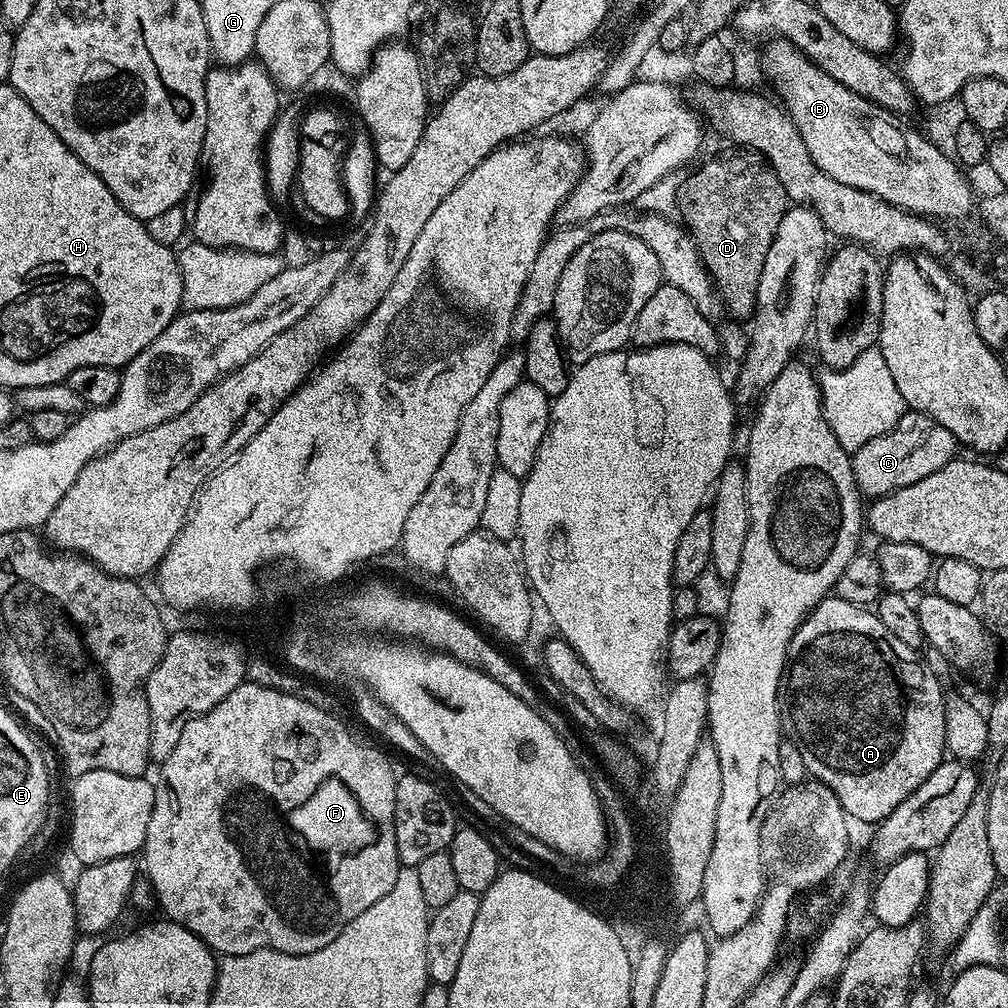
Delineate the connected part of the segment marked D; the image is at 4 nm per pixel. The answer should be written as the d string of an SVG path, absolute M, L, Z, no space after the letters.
M738 150L722 154L694 171L677 191L677 211L692 235L704 266L712 277L729 317L747 321L756 309L757 286L766 253L782 220L784 194L776 178L766 170L768 162L758 156L754 162L740 162Z

